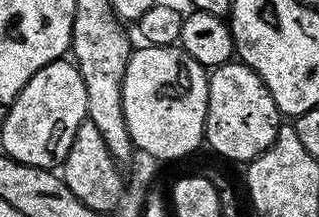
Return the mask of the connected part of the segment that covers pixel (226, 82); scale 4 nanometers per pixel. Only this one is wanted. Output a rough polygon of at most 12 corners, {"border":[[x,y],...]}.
{"border":[[244,61],[209,73],[206,146],[254,161],[283,115]]}

